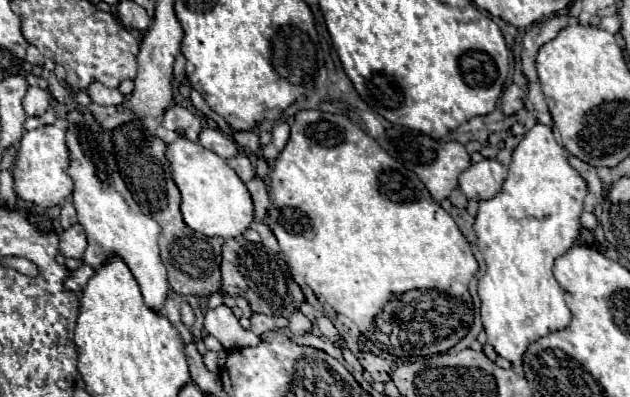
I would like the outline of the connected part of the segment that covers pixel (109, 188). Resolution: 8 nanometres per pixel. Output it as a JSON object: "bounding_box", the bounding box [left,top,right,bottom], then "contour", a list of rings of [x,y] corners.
{"bounding_box":[68,110,170,312],"contour":[[[72,110],[68,114],[68,150],[70,150],[70,166],[68,174],[74,180],[74,208],[78,212],[78,222],[86,230],[88,248],[84,252],[84,264],[94,268],[108,262],[112,256],[118,256],[126,262],[130,272],[134,274],[144,302],[154,312],[160,312],[170,286],[166,280],[166,266],[162,264],[158,250],[158,234],[160,226],[152,218],[144,216],[126,190],[122,176],[118,174],[118,166],[114,162],[114,154],[110,154],[110,130],[100,128],[100,124],[90,114],[82,114],[80,110]]]}

